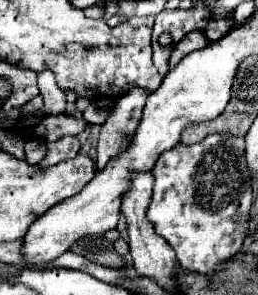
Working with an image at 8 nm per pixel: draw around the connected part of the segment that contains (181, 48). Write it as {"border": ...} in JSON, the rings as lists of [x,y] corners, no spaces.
{"border":[[[195,31],[195,33],[187,33],[187,37],[183,37],[183,41],[179,41],[171,53],[171,67],[175,67],[187,53],[191,51],[197,51],[197,49],[203,49],[207,47],[209,41],[207,37],[203,37],[203,31]]]}

